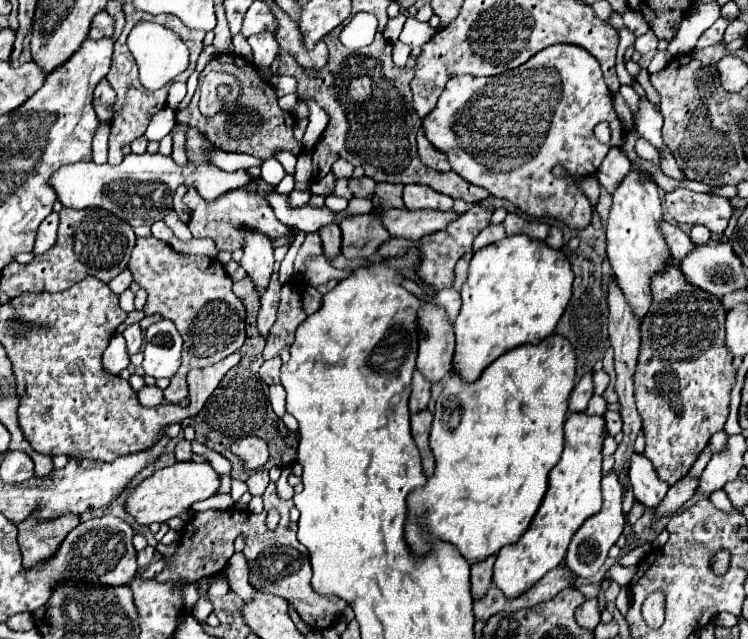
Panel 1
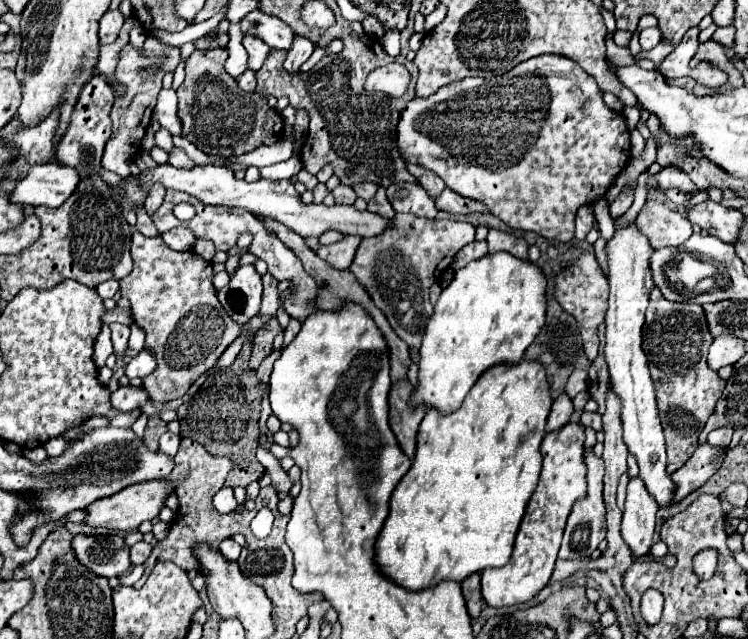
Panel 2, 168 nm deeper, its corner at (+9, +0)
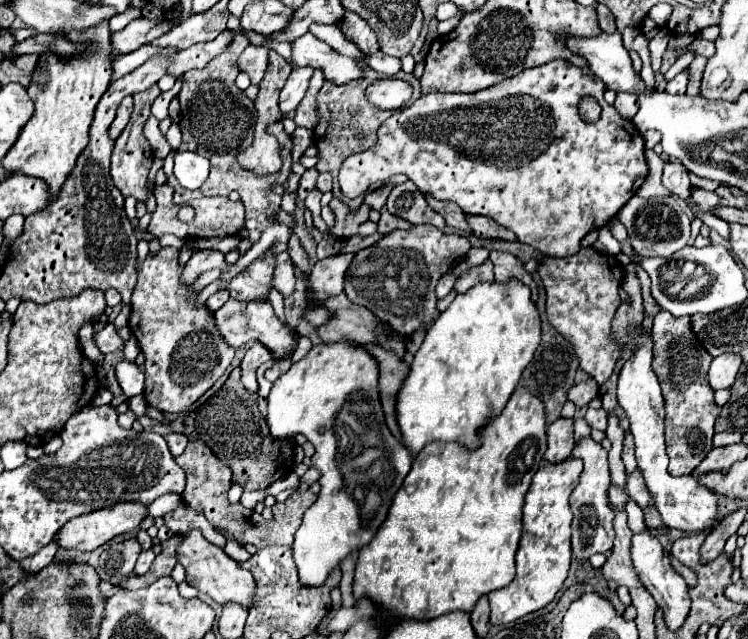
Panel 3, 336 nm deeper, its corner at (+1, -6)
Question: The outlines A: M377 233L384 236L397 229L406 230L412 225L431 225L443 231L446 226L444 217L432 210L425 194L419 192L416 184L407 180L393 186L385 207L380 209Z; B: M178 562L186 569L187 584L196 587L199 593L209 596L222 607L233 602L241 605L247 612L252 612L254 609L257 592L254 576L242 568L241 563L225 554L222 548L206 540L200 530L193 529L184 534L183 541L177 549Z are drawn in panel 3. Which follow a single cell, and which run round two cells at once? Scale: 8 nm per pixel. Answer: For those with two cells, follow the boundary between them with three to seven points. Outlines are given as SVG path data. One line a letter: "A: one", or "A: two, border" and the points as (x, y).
A: two, border (385, 206), (391, 213), (412, 224)
B: one

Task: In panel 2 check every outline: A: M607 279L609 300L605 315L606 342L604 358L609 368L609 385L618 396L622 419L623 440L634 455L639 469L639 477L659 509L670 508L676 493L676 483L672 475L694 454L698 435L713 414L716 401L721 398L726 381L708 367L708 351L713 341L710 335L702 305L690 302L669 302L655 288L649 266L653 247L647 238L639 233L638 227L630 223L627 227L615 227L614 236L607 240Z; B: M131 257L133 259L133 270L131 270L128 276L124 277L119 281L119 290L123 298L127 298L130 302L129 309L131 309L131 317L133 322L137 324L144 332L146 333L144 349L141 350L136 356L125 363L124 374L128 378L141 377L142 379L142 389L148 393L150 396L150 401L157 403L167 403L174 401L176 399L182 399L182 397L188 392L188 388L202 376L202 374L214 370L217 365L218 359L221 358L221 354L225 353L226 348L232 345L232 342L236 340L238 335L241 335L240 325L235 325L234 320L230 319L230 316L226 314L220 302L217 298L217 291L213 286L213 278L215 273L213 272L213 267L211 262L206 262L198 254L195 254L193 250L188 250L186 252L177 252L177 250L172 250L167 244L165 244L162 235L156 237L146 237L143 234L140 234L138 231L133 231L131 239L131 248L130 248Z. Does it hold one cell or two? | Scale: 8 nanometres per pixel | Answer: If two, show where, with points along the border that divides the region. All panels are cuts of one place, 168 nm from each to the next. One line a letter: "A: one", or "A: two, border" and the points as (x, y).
A: two, border (654, 288), (644, 312), (641, 346), (654, 385), (666, 449), (666, 468), (671, 473)
B: two, border (144, 349), (148, 349), (153, 354), (155, 365), (152, 371), (141, 377)

